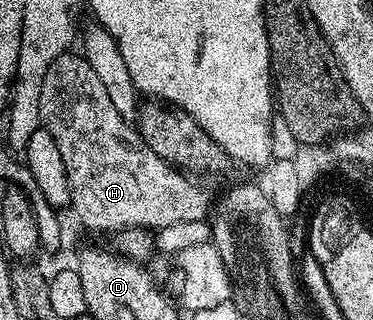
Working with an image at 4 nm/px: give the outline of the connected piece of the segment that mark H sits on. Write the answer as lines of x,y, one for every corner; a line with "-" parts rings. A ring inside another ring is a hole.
76,51
64,52
54,58
43,79
42,94
39,97
41,127
48,130
59,146
63,166
67,166
69,203
83,223
97,232
118,234
126,228
158,230
175,222
195,222
210,215
211,200
197,184
188,180
184,171
178,170
169,161
159,158
143,142
140,132
130,121
124,120
110,101
106,87
85,60

